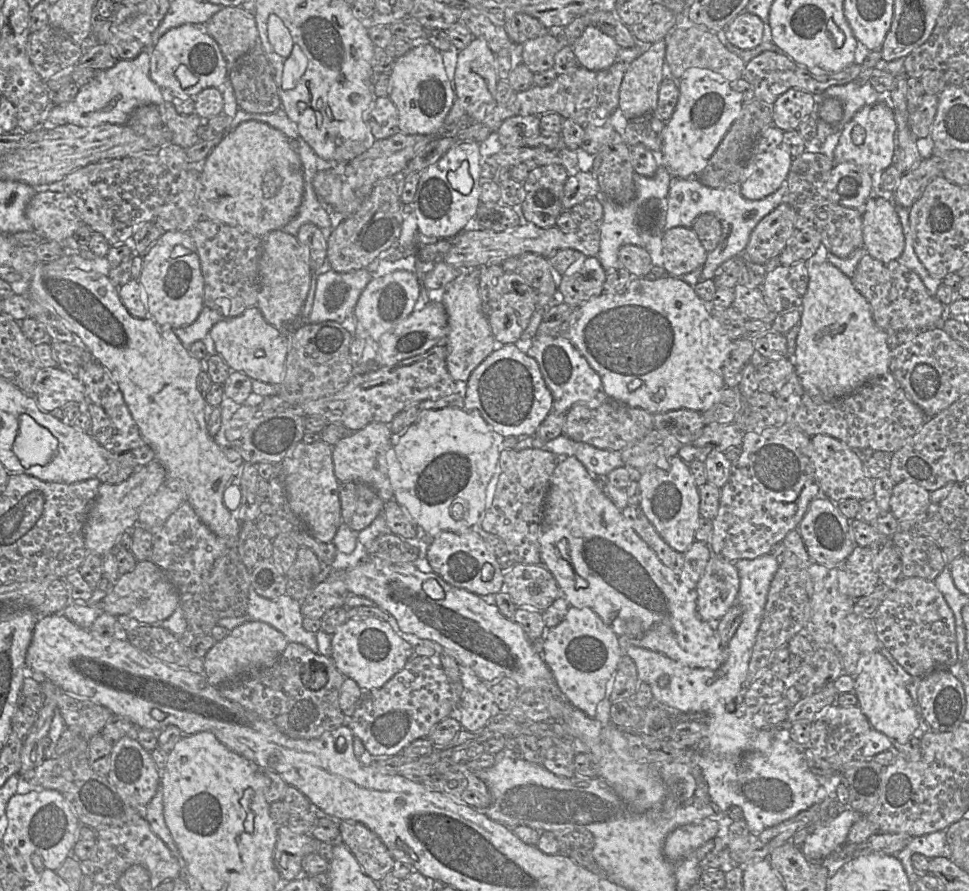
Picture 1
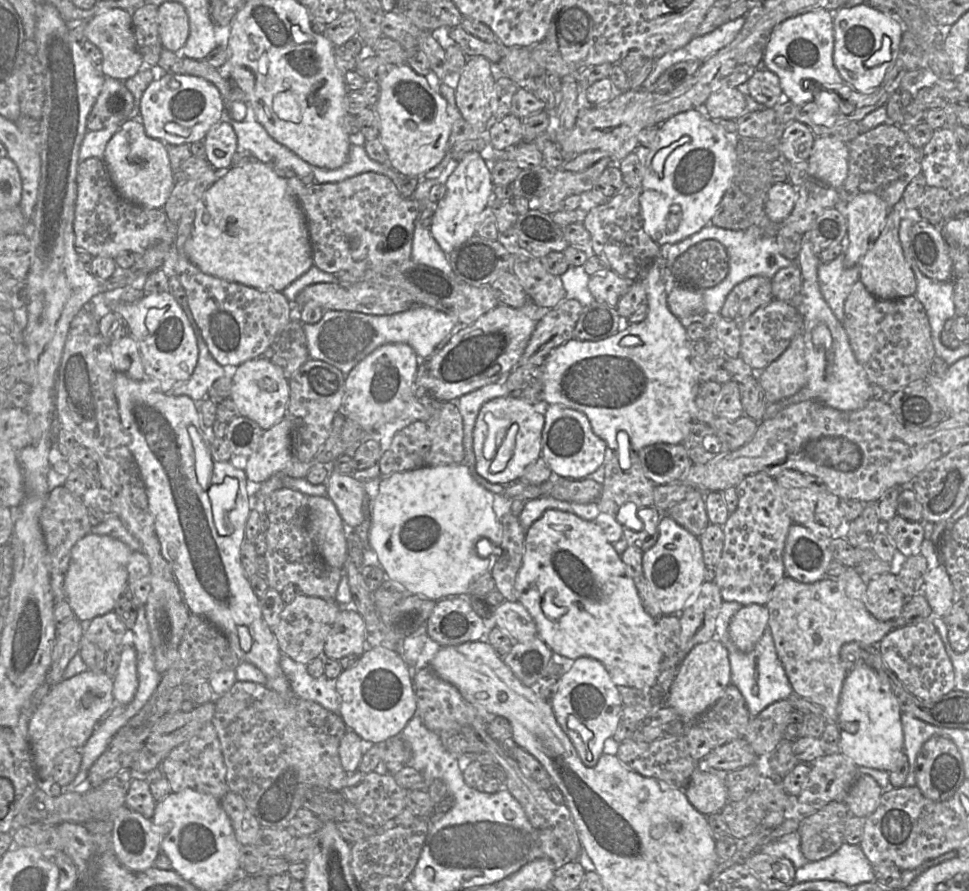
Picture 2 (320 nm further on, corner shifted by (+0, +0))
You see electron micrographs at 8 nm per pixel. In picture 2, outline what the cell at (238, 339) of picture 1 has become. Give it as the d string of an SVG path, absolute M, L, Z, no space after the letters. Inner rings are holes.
M264 356L246 361L236 368L232 377L231 398L239 414L255 421L264 431L286 418L289 397L289 380L279 366Z

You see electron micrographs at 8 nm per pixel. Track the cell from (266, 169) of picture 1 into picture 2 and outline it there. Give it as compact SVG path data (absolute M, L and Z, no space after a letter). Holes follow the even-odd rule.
M258 159L230 168L204 193L184 253L205 274L261 291L283 292L313 266L309 230L297 198L278 172Z

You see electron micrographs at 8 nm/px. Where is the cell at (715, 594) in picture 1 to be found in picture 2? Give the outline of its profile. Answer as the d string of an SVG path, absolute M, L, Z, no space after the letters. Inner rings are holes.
M716 637L705 643L695 645L684 657L673 681L666 704L673 708L686 725L705 713L723 694L730 681L730 662L728 650Z

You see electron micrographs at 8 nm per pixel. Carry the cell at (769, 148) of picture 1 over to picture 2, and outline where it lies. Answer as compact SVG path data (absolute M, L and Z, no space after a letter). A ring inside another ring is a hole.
M789 181L770 186L765 211L774 223L783 223L792 213L797 201L797 188Z

